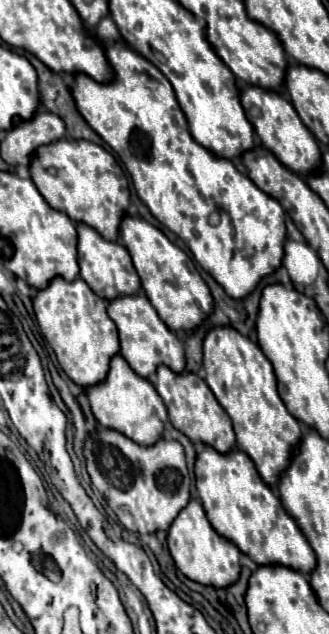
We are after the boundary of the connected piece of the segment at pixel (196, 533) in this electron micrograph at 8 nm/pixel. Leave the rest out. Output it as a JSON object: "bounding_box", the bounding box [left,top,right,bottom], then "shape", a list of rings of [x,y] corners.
{"bounding_box":[168,500,240,588],"shape":[[[190,500],[190,504],[172,522],[168,530],[168,548],[176,568],[186,578],[198,584],[212,588],[228,588],[240,578],[240,550],[232,542],[214,532],[202,504],[196,500]]]}

